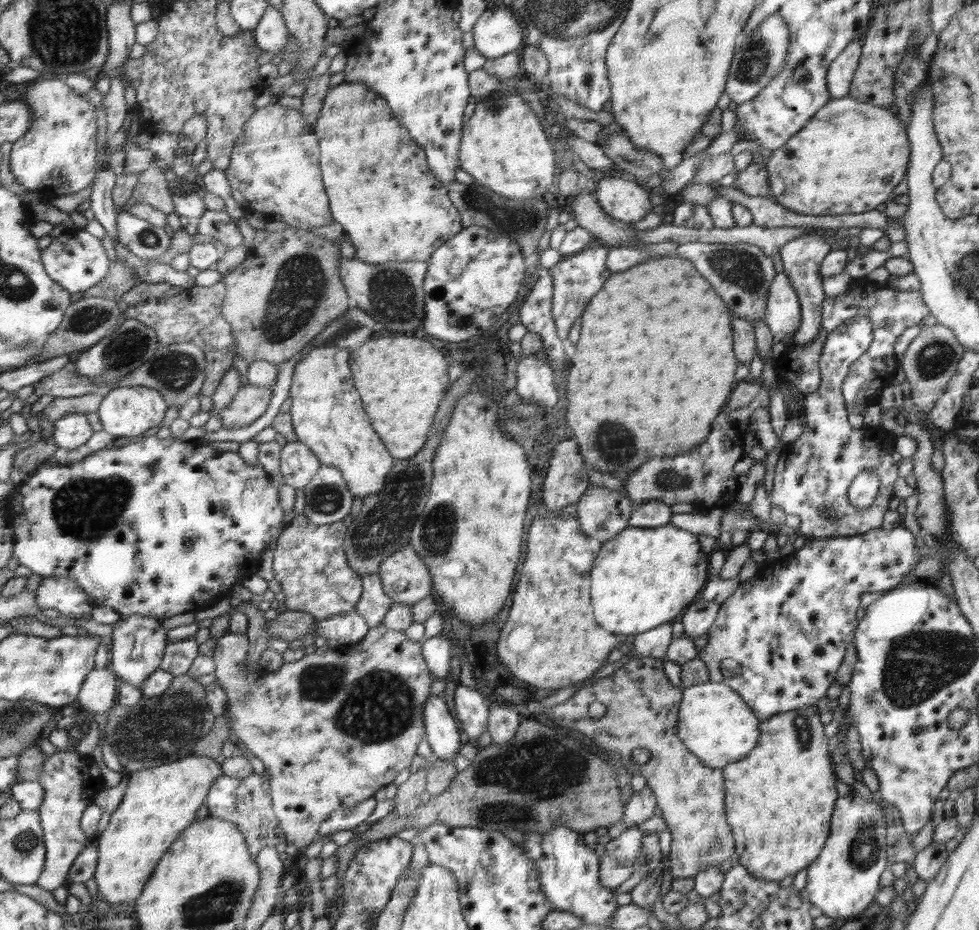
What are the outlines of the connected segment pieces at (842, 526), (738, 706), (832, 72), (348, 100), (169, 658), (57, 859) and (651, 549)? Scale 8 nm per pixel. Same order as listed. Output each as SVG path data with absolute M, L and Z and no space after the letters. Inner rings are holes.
M855 316L847 320L827 336L823 354L819 361L822 371L822 383L818 390L805 398L806 426L802 435L794 442L785 444L777 462L772 492L769 495L773 506L779 506L786 514L794 514L802 521L798 529L799 536L806 540L822 538L857 537L883 526L883 518L888 510L888 502L894 496L896 466L892 460L894 438L896 434L852 434L852 426L846 420L844 398L840 392L842 380L847 377L851 365L858 361L871 346L873 339L872 323L865 316ZM862 471L872 471L880 479L880 488L874 502L868 508L856 508L848 502L847 492L852 479Z
M704 682L685 689L679 714L679 737L704 765L723 768L747 756L758 744L758 716L748 702L720 682Z
M862 41L851 42L828 67L827 85L832 99L842 98L850 92L850 85L858 68Z
M345 80L341 84L329 88L329 91L323 98L322 108L319 112L320 116L313 125L314 134L316 138L318 138L318 144L320 144L320 170L322 170L323 185L326 187L327 194L332 194L331 214L333 219L342 225L345 232L344 234L348 234L350 237L349 240L352 241L352 244L355 246L356 255L354 259L372 264L389 263L390 261L428 261L431 254L434 253L439 246L446 244L446 242L451 240L451 237L456 236L463 229L462 218L458 208L450 199L450 192L447 191L447 185L440 182L429 169L423 147L415 142L407 127L404 127L398 119L392 118L392 112L386 112L386 110L384 110L384 106L386 106L386 100L376 91L364 88L362 81L348 82ZM354 102L368 102L368 104L370 104L370 106L366 108L368 112L362 110L360 114L350 114L350 112L352 112L350 108L352 108Z
M196 638L182 639L168 645L161 668L172 671L176 677L186 676L198 656L200 656L200 644Z
M80 740L71 742L66 751L58 750L49 757L44 772L39 780L47 790L47 798L40 808L47 841L47 865L38 885L46 890L54 891L60 886L70 884L73 866L79 856L92 843L89 834L83 829L83 818L97 794L108 789L102 766L92 756L84 756L78 752Z
M672 524L655 528L630 526L603 545L604 550L599 550L600 558L596 558L596 570L592 570L592 602L596 602L596 622L614 634L637 635L668 623L690 606L709 578L708 554L702 552L698 536Z

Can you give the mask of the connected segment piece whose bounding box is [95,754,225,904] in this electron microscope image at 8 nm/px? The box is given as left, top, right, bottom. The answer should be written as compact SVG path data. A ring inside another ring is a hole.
M190 755L182 760L162 766L139 770L130 774L130 784L124 802L111 817L108 827L97 837L100 847L100 862L96 872L99 894L110 904L137 902L143 897L148 884L158 869L160 861L167 856L184 832L187 832L204 804L209 803L213 786L225 775L223 765L215 758L204 755Z

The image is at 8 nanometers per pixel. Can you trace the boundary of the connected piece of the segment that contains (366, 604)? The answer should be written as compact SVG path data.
M365 574L361 581L363 591L355 611L365 618L371 629L382 625L385 614L394 602L384 592L380 574Z

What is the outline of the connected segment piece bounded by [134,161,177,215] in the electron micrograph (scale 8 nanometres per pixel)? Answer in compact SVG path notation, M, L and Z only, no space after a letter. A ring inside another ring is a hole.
M158 161L153 162L149 169L141 173L134 197L139 203L161 208L169 215L177 213L170 183Z

